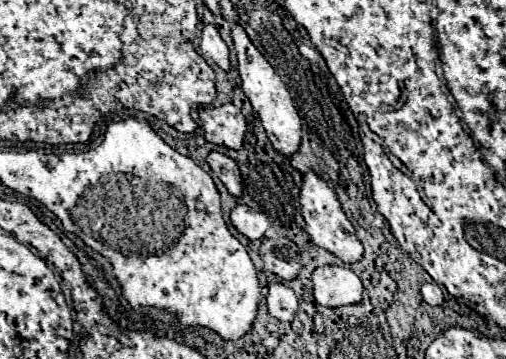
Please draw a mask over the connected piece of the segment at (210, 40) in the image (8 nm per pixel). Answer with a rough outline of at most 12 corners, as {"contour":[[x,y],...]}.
{"contour":[[215,26],[203,28],[199,48],[205,58],[229,70],[229,48]]}

